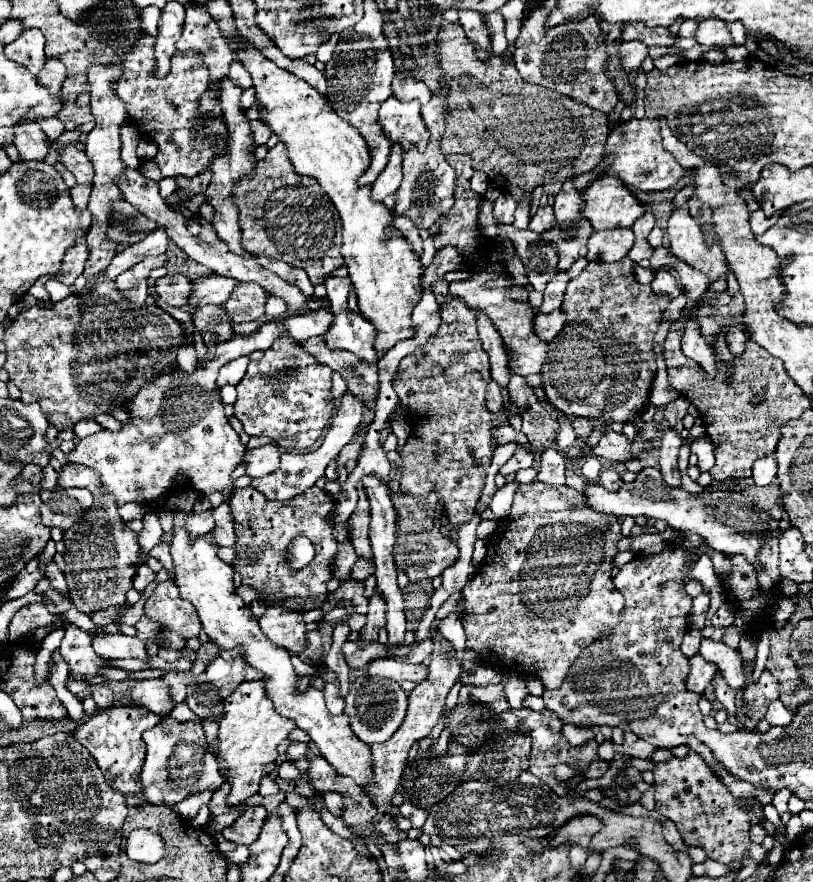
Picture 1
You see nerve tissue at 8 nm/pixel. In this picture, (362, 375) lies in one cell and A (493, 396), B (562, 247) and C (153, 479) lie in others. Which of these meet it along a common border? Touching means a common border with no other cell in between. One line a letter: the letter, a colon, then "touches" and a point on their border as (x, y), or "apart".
A: apart
B: apart
C: touches (310, 338)

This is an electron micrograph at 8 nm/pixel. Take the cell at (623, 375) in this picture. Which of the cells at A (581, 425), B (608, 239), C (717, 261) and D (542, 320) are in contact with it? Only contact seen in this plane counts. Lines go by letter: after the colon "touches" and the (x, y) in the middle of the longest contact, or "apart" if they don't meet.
A: touches (584, 417)
B: touches (608, 262)
C: apart
D: touches (562, 327)

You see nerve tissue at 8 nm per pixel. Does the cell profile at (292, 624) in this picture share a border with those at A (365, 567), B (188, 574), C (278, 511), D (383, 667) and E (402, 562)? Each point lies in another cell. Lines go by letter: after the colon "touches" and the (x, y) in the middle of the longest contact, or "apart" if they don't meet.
A: apart
B: touches (270, 639)
C: touches (290, 608)
D: apart
E: apart

